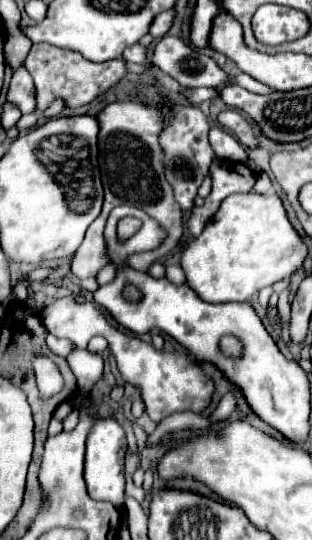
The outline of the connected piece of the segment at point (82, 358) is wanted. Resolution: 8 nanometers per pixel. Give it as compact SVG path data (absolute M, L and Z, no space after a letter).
M74 350L66 360L78 380L78 394L88 394L94 382L102 378L102 356L88 350Z

